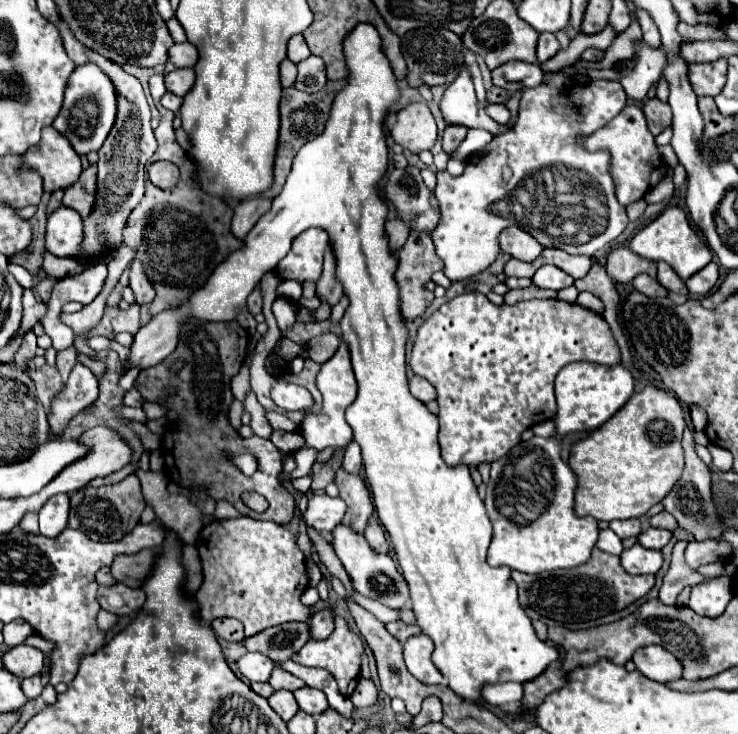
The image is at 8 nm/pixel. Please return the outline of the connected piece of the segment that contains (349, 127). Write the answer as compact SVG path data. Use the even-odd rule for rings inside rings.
M356 26L356 30L348 34L348 42L344 42L344 56L348 58L350 68L348 86L336 96L324 134L300 148L282 192L272 200L272 208L244 238L242 248L232 252L224 262L220 262L220 266L216 266L202 288L194 290L180 308L164 310L140 328L134 344L130 346L130 360L140 368L162 362L176 350L182 324L192 318L202 318L202 322L236 320L254 335L257 321L246 308L248 294L258 286L262 276L274 270L288 254L292 246L292 234L302 234L310 226L324 228L336 252L338 280L350 298L350 306L340 324L342 336L350 344L352 366L358 380L358 398L346 410L346 422L352 426L354 440L362 448L366 480L374 494L374 506L380 522L390 534L404 580L408 582L416 622L436 646L432 660L436 668L450 680L450 688L460 698L478 702L482 698L480 690L484 684L522 682L522 678L524 682L530 682L557 660L559 653L536 636L530 618L518 602L516 582L510 578L510 570L506 566L488 566L486 552L492 540L492 524L472 482L470 470L466 466L450 468L444 464L438 446L438 418L430 414L422 402L416 402L408 390L404 352L408 328L400 316L400 290L394 280L396 256L390 252L388 238L384 234L388 206L376 192L376 182L384 176L388 166L388 144L382 122L390 112L390 106L400 98L400 82L396 82L396 76L388 66L388 58L384 58L380 50L380 36L376 34L374 26Z

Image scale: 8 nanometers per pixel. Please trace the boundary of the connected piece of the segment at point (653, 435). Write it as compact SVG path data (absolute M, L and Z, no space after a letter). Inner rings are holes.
M646 386L642 392L636 392L606 424L590 432L586 440L572 444L568 464L578 478L574 512L606 522L646 514L672 490L682 474L684 452L680 442L684 428L684 410L674 394L656 386ZM656 420L666 424L652 424Z

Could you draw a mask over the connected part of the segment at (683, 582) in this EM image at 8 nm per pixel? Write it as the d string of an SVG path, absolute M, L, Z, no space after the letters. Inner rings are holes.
M676 542L674 546L674 554L672 554L672 564L670 564L670 570L666 572L664 576L664 582L662 582L662 588L660 588L660 600L668 606L676 604L676 596L682 592L682 588L686 586L696 586L704 580L708 580L706 576L698 574L696 570L692 570L686 560L684 560L684 548L686 548L688 542Z

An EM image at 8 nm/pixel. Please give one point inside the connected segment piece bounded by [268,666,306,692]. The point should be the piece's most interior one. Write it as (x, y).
(281, 680)

